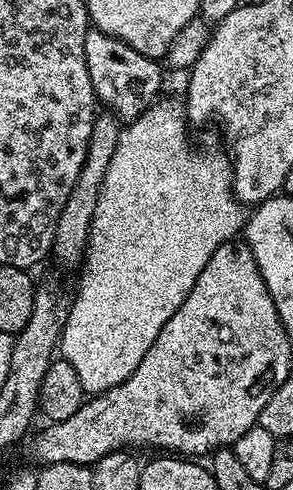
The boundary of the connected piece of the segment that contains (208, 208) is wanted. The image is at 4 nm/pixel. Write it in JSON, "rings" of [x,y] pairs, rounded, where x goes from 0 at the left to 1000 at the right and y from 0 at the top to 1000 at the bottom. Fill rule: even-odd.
{"rings":[[[539,204],[532,212],[512,218],[498,231],[464,239],[451,251],[430,253],[406,276],[406,292],[392,292],[392,316],[379,316],[379,333],[365,333],[365,357],[352,357],[352,382],[338,390],[338,414],[324,414],[324,447],[311,447],[311,471],[304,473],[304,494],[290,506],[290,531],[273,543],[276,576],[263,582],[263,600],[253,596],[242,606],[229,659],[208,678],[201,698],[205,727],[242,749],[256,749],[256,765],[270,765],[270,782],[283,782],[294,804],[328,806],[420,782],[474,749],[474,733],[502,724],[515,700],[529,700],[529,684],[611,635],[625,610],[666,586],[666,569],[693,545],[734,520],[734,512],[761,496],[799,490],[833,469],[843,449],[840,420],[809,408],[795,394],[795,339],[778,310],[741,304],[713,304],[703,312],[683,312],[672,304],[645,298],[645,280],[631,273],[631,255],[638,241],[631,237],[631,218],[614,204],[560,206]]]}

